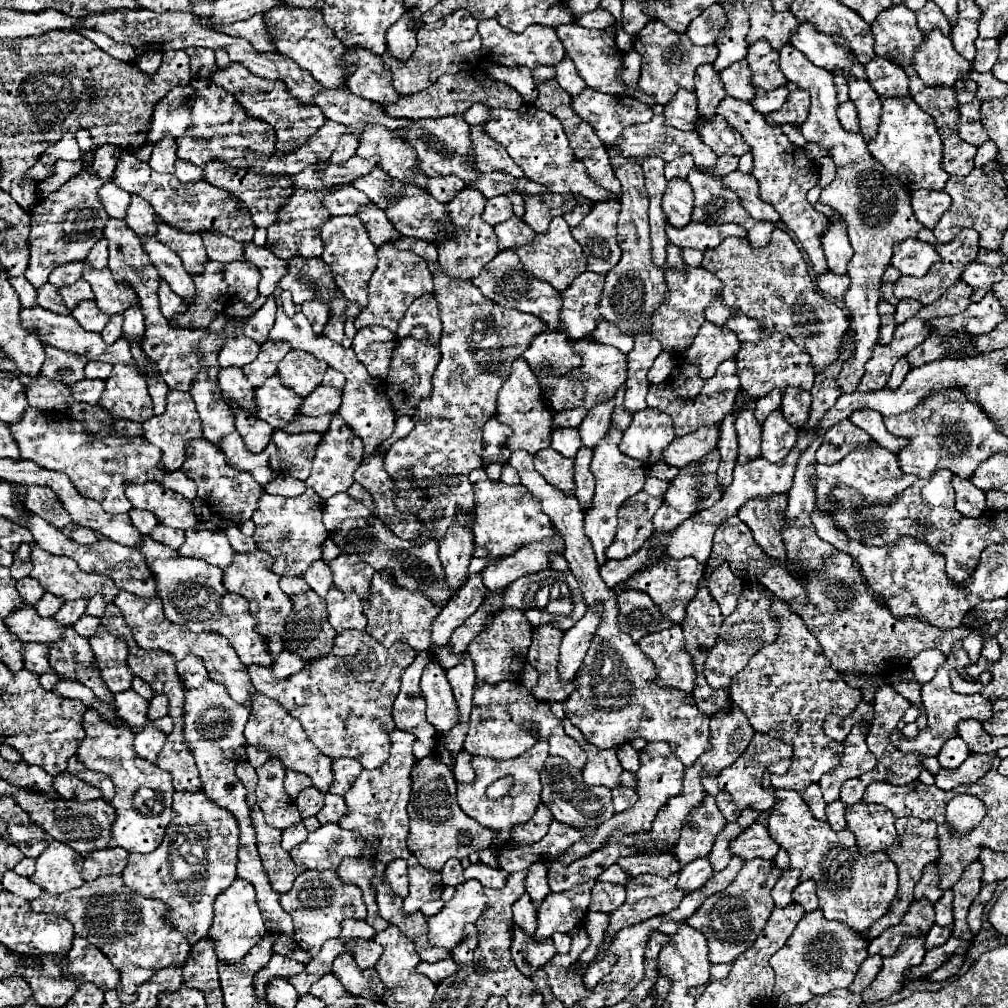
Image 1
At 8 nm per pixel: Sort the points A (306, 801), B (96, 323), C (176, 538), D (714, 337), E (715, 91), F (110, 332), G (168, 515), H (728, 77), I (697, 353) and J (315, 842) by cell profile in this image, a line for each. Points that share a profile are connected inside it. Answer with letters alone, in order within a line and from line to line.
A
B
C
D I
E
F
G
H
J

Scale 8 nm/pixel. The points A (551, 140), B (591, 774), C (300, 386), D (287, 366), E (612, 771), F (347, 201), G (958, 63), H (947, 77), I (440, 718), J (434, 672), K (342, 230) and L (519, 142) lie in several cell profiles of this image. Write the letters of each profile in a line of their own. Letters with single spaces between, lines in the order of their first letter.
A L
B E
C D
F
G H
I J
K

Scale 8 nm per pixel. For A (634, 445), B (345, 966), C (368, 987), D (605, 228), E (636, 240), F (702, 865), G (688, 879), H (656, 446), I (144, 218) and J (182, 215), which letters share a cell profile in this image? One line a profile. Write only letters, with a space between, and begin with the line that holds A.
A H
B C
D
E
F G
I
J

